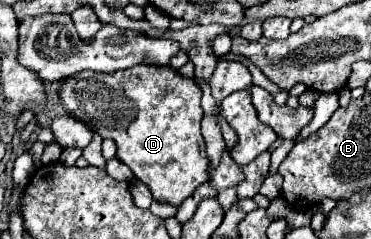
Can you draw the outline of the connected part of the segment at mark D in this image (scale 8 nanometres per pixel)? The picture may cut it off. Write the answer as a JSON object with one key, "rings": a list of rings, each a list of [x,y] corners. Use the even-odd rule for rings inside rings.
{"rings":[[[134,65],[134,69],[124,69],[122,73],[94,73],[82,71],[62,81],[62,105],[70,115],[78,121],[86,123],[88,129],[98,133],[102,139],[112,139],[116,143],[116,157],[130,167],[136,179],[140,179],[154,195],[154,201],[168,203],[172,207],[180,207],[184,199],[188,199],[198,185],[210,179],[208,175],[208,155],[206,143],[200,133],[202,121],[202,91],[194,83],[194,79],[182,77],[172,67],[158,65]]]}

